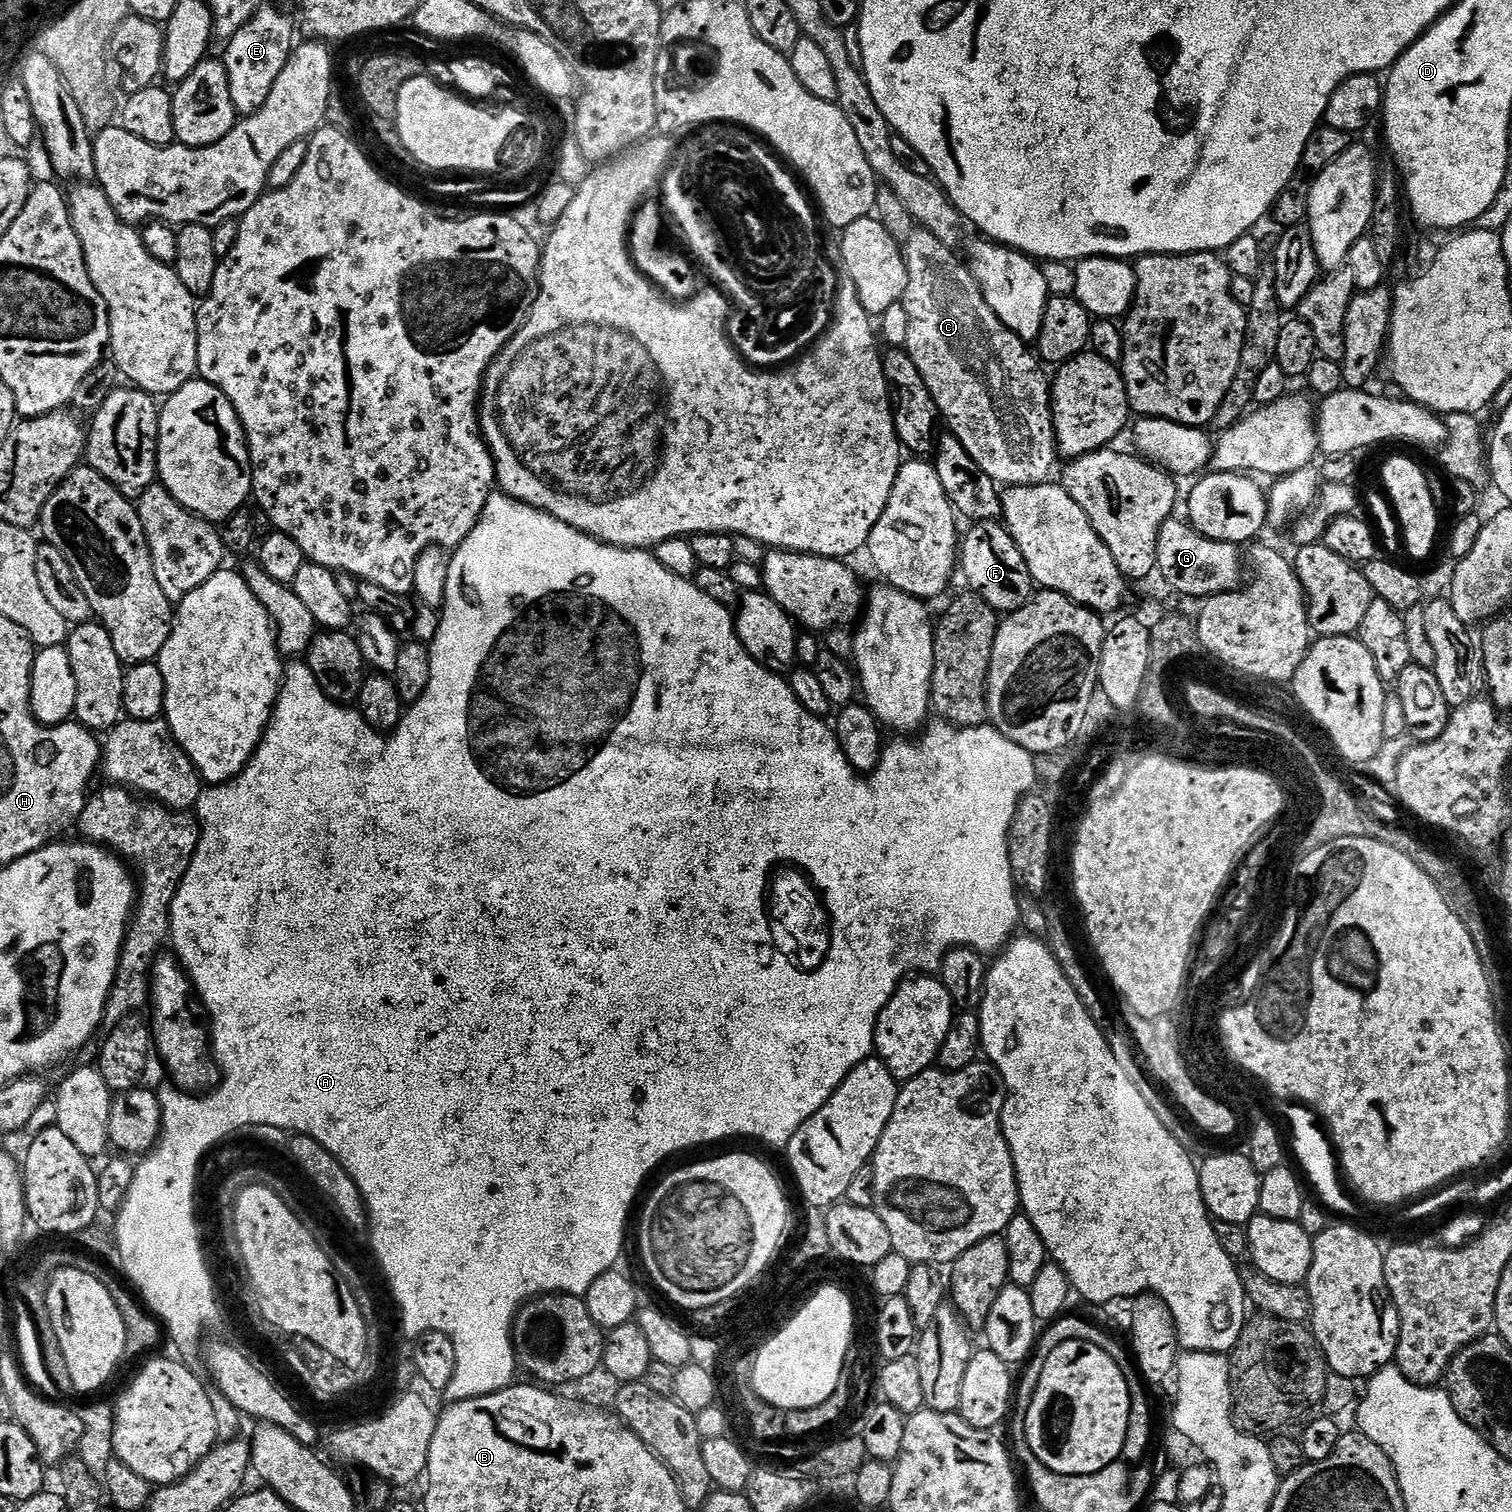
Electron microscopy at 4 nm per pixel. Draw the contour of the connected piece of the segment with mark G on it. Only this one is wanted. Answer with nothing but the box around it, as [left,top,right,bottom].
[1156,520,1245,598]

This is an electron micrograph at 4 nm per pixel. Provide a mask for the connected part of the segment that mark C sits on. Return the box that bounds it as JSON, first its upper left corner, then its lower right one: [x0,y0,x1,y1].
[903,226,1058,486]

